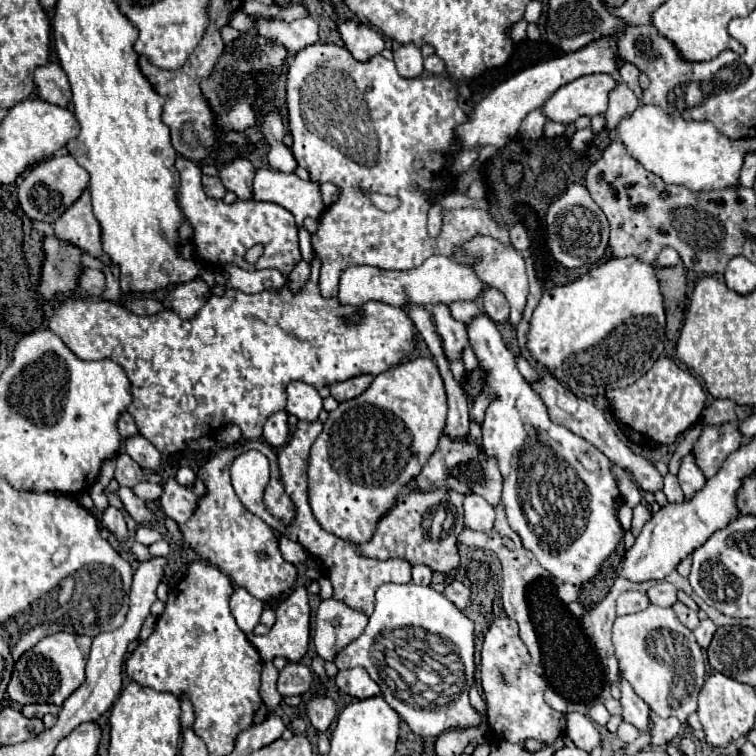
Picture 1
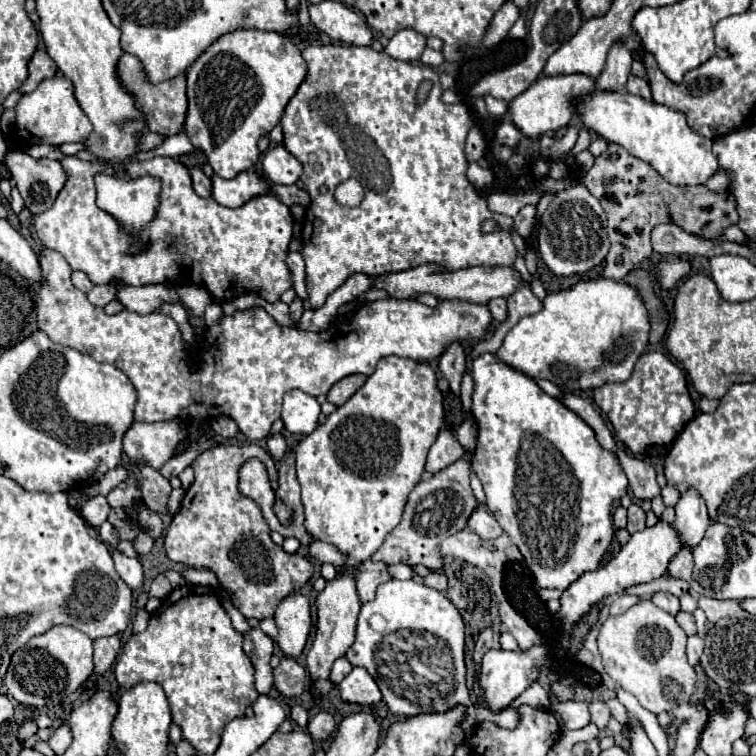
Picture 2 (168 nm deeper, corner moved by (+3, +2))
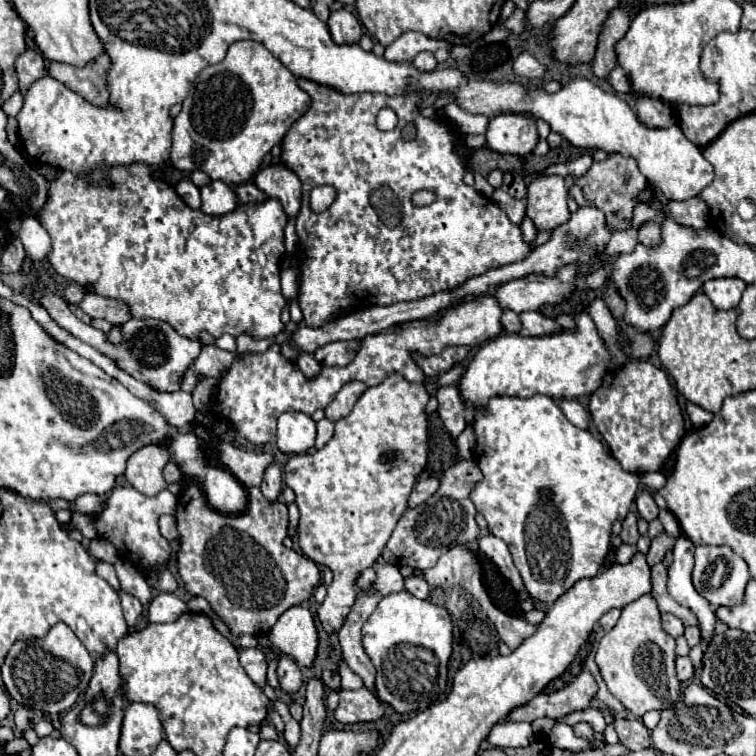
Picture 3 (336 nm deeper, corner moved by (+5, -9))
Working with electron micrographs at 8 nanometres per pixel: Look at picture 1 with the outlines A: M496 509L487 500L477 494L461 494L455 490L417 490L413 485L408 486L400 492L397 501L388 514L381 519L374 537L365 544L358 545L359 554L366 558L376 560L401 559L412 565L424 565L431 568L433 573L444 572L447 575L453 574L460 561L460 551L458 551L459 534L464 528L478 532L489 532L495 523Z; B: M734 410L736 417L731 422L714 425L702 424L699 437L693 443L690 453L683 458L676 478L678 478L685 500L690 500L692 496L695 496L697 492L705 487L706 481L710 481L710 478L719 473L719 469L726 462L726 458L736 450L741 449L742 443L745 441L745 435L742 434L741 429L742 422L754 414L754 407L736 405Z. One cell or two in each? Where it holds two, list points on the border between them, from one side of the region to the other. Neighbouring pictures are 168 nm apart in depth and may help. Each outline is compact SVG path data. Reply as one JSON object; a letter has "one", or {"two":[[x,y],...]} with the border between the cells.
{"A":{"two":[[465,495],[463,498],[463,524],[466,527]]},"B":{"two":[[690,452],[694,457],[694,463],[706,480]]}}

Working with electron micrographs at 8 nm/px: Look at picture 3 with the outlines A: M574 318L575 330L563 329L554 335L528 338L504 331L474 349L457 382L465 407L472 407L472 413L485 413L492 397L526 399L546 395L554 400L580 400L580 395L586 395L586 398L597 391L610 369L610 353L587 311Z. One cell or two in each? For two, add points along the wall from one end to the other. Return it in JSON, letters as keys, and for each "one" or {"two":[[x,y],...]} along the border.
{"A":"one"}

